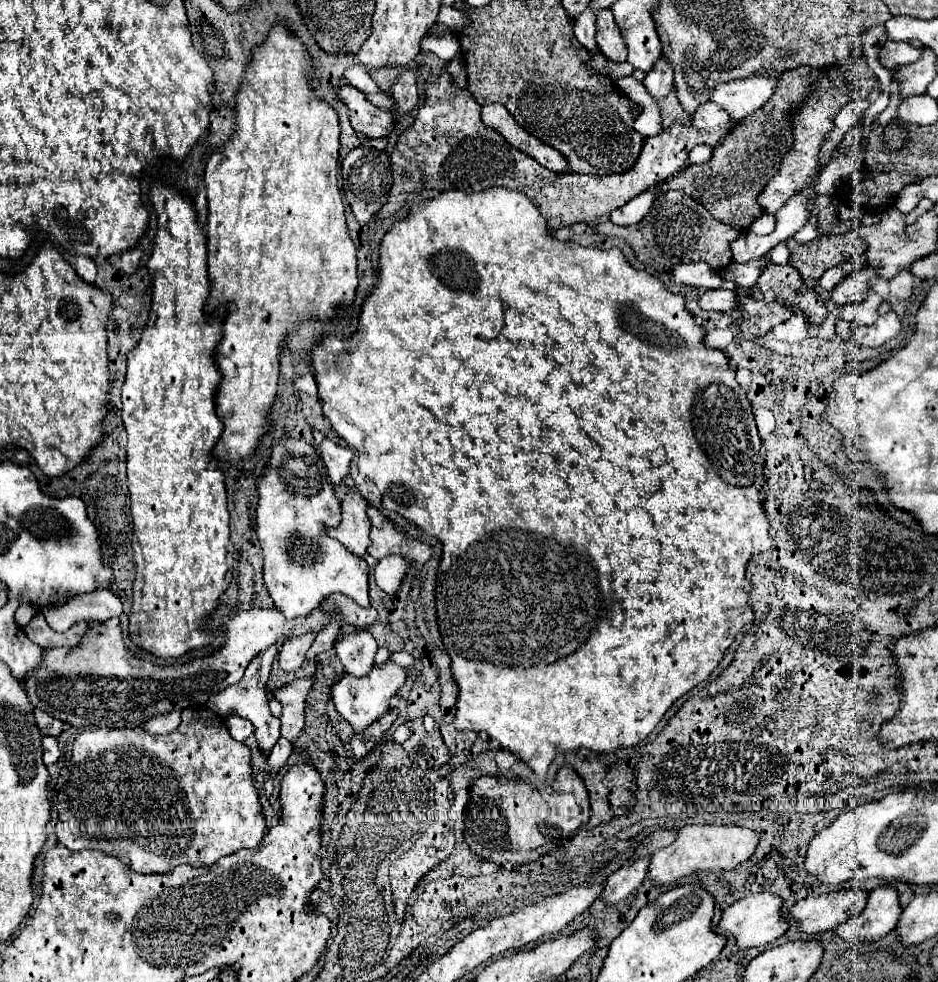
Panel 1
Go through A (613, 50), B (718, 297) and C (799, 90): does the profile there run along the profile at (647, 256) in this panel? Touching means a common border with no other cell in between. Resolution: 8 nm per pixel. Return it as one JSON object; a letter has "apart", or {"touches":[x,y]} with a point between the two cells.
{"A":"apart","B":"apart","C":{"touches":[704,208]}}

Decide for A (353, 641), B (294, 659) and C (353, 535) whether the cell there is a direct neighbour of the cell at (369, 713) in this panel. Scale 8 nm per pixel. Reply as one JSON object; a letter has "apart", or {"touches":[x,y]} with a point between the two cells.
{"A":{"touches":[359,676]},"B":"apart","C":"apart"}

